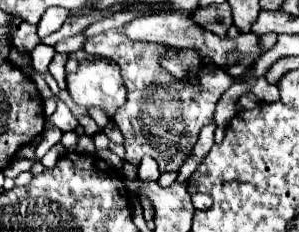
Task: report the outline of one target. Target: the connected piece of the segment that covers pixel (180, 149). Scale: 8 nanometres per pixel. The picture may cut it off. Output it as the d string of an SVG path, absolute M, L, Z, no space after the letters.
M101 33L91 37L85 41L83 49L89 55L109 57L121 67L127 87L127 103L115 113L115 125L125 137L125 159L133 165L139 165L143 155L151 155L159 163L161 173L179 171L183 161L189 157L199 131L213 119L219 97L233 85L231 75L219 69L205 69L199 77L201 89L193 87L191 83L181 83L159 65L165 45L129 41L121 33Z

